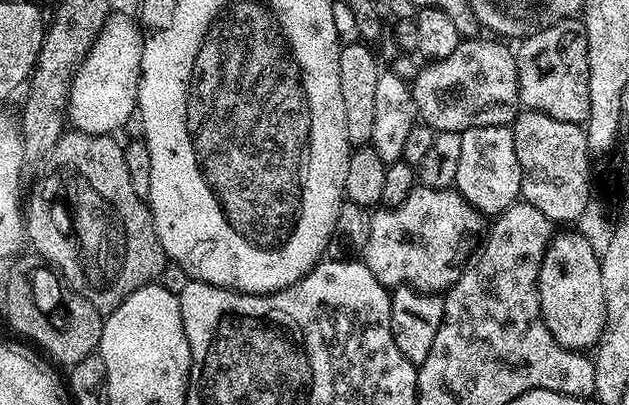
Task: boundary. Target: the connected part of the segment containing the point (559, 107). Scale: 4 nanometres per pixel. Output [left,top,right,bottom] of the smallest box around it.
[515,19,590,125]

